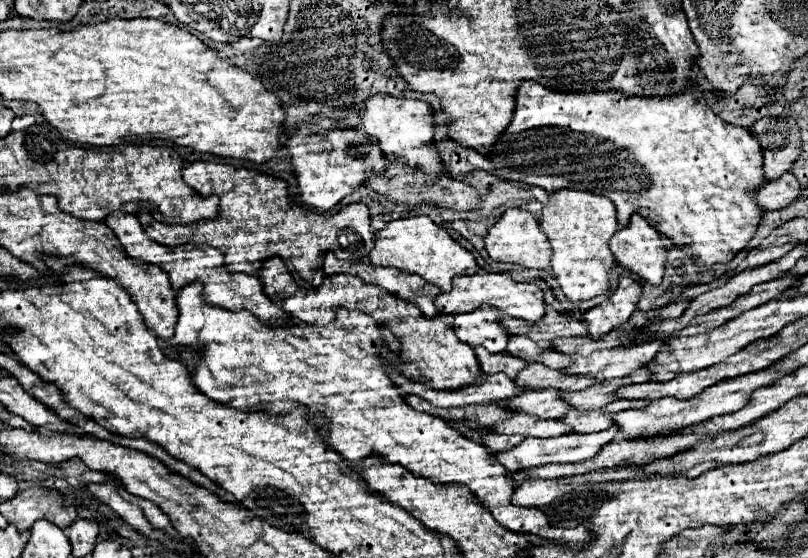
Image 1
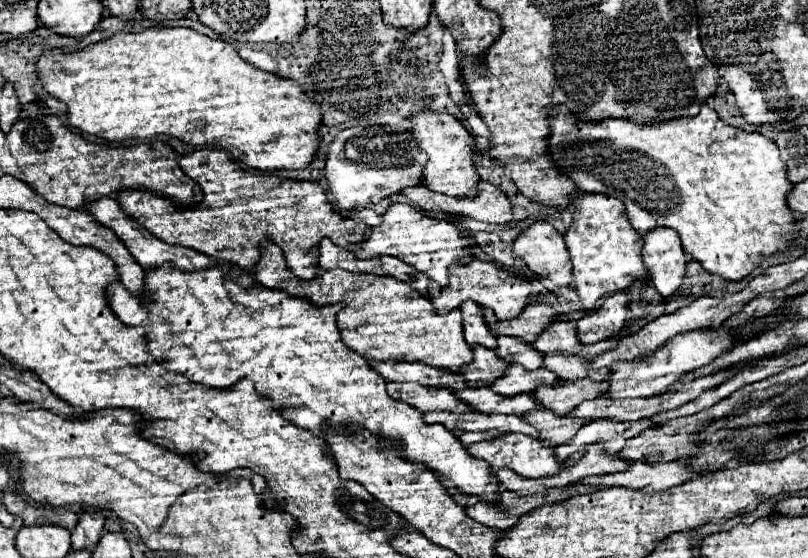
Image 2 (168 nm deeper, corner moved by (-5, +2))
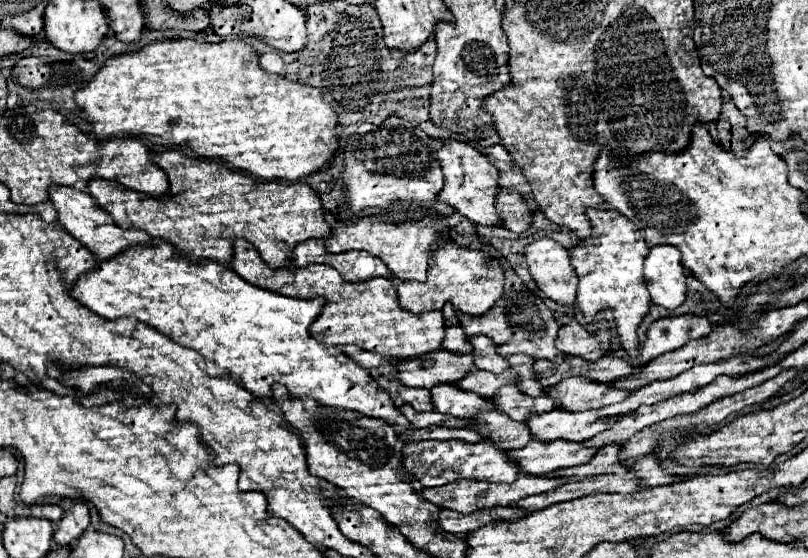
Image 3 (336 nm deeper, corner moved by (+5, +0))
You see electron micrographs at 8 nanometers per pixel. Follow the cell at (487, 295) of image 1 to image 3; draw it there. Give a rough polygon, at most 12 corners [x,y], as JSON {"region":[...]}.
{"region":[[448,242],[424,284],[402,282],[408,312],[480,316],[504,292],[498,260]]}

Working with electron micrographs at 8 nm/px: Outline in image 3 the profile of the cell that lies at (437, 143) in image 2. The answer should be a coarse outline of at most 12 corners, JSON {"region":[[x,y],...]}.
{"region":[[450,140],[438,200],[474,224],[502,226],[498,168]]}

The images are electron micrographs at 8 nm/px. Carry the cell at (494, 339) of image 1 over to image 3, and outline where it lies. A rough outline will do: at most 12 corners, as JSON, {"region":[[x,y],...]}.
{"region":[[458,324],[446,328],[442,348],[472,352],[468,336]]}

